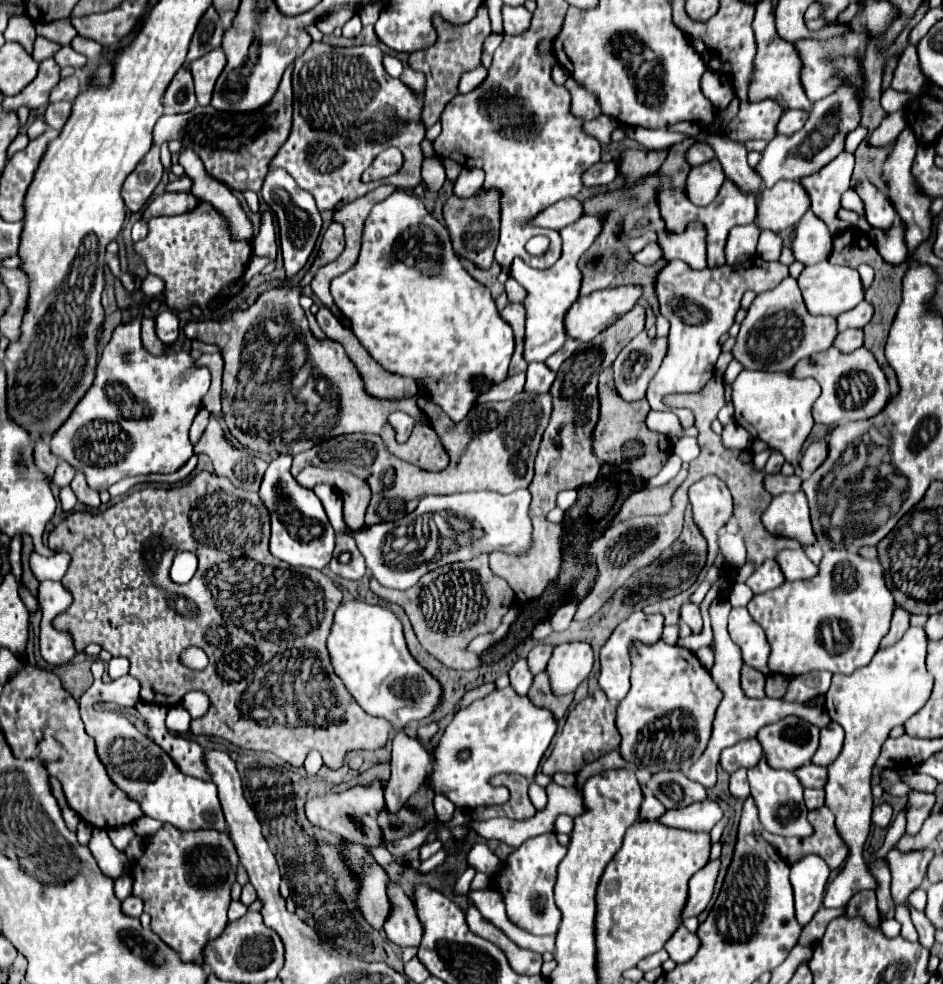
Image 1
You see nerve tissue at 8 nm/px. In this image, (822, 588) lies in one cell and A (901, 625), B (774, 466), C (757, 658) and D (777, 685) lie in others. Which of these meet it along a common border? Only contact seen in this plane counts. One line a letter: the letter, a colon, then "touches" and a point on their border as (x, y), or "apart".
A: touches (889, 627)
B: apart
C: touches (765, 636)
D: touches (781, 673)

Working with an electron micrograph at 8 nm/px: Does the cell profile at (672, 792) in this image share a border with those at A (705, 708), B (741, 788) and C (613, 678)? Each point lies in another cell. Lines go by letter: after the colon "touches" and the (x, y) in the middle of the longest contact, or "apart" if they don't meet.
A: touches (671, 770)
B: apart
C: apart

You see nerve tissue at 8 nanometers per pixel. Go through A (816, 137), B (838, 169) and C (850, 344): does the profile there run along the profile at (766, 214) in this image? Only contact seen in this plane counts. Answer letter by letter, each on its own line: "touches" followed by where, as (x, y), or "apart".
A: touches (780, 180)
B: touches (807, 192)
C: apart

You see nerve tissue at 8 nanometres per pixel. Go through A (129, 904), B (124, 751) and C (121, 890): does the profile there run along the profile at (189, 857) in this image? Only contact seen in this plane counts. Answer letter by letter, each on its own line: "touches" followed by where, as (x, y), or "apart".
A: touches (139, 898)
B: touches (194, 828)
C: touches (132, 881)

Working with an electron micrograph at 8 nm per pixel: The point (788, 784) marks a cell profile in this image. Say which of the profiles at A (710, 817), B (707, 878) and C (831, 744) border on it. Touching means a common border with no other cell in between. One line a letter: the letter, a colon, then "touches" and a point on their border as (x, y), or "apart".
A: apart
B: apart
C: apart

